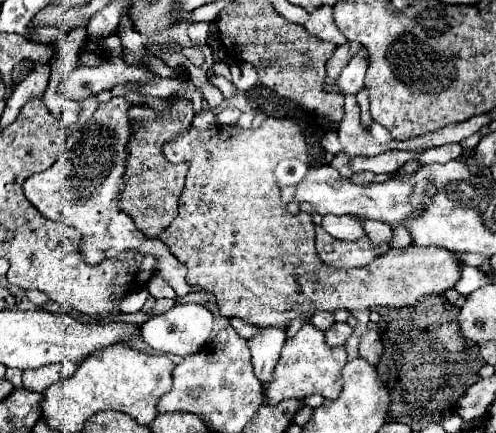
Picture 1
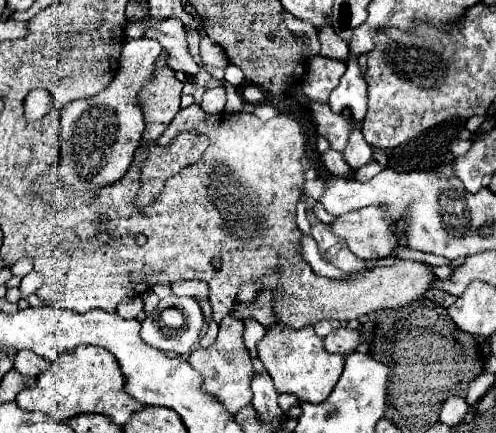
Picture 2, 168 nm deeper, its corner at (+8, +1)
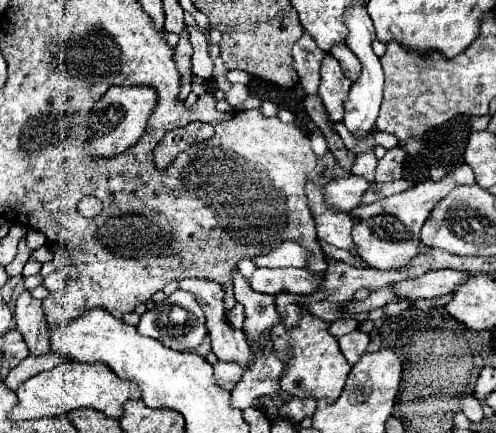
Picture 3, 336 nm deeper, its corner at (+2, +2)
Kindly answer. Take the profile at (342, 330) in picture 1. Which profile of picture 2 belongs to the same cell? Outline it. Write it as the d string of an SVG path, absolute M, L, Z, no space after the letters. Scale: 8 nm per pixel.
M336 328L336 332L330 332L330 336L324 338L324 344L326 344L326 350L328 352L336 352L336 354L350 354L356 350L360 342L360 332L358 330L350 330L350 328Z

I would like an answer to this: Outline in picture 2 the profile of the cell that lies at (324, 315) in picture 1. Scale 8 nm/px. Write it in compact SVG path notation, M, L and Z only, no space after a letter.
M320 320L320 322L314 324L314 332L324 338L324 336L328 336L332 330L336 330L338 326L340 326L338 320Z

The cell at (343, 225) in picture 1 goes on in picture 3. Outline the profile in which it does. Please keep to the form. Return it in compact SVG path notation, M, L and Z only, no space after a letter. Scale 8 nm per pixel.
M460 165L458 169L454 169L450 175L442 177L440 181L424 181L418 183L402 193L384 197L372 205L358 205L356 209L352 209L352 219L354 219L354 227L352 227L352 239L356 243L358 255L368 263L368 267L372 269L402 269L406 267L420 251L420 229L422 223L428 219L430 211L434 209L434 205L448 195L450 189L454 189L456 185L470 185L476 183L474 181L474 173L470 171L468 165Z

